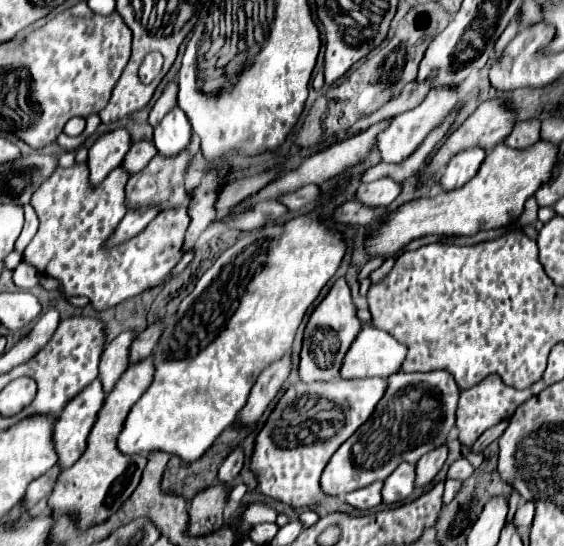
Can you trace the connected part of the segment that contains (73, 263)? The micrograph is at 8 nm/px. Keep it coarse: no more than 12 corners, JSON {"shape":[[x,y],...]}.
{"shape":[[86,163],[32,195],[24,261],[104,311],[170,279],[187,207],[106,247],[130,173]]}

